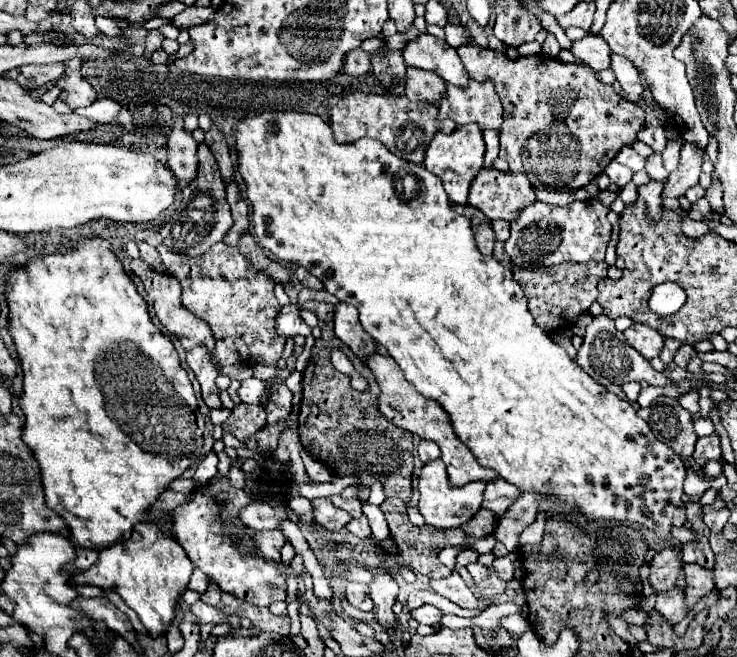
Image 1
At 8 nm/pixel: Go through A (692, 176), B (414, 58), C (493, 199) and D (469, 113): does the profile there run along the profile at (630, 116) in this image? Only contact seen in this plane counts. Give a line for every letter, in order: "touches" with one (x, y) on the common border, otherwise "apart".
A: apart
B: touches (462, 62)
C: touches (527, 177)
D: touches (495, 92)

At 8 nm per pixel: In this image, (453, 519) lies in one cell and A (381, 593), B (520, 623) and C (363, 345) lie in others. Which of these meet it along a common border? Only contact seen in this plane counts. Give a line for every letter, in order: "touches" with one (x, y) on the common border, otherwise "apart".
A: apart
B: apart
C: apart

